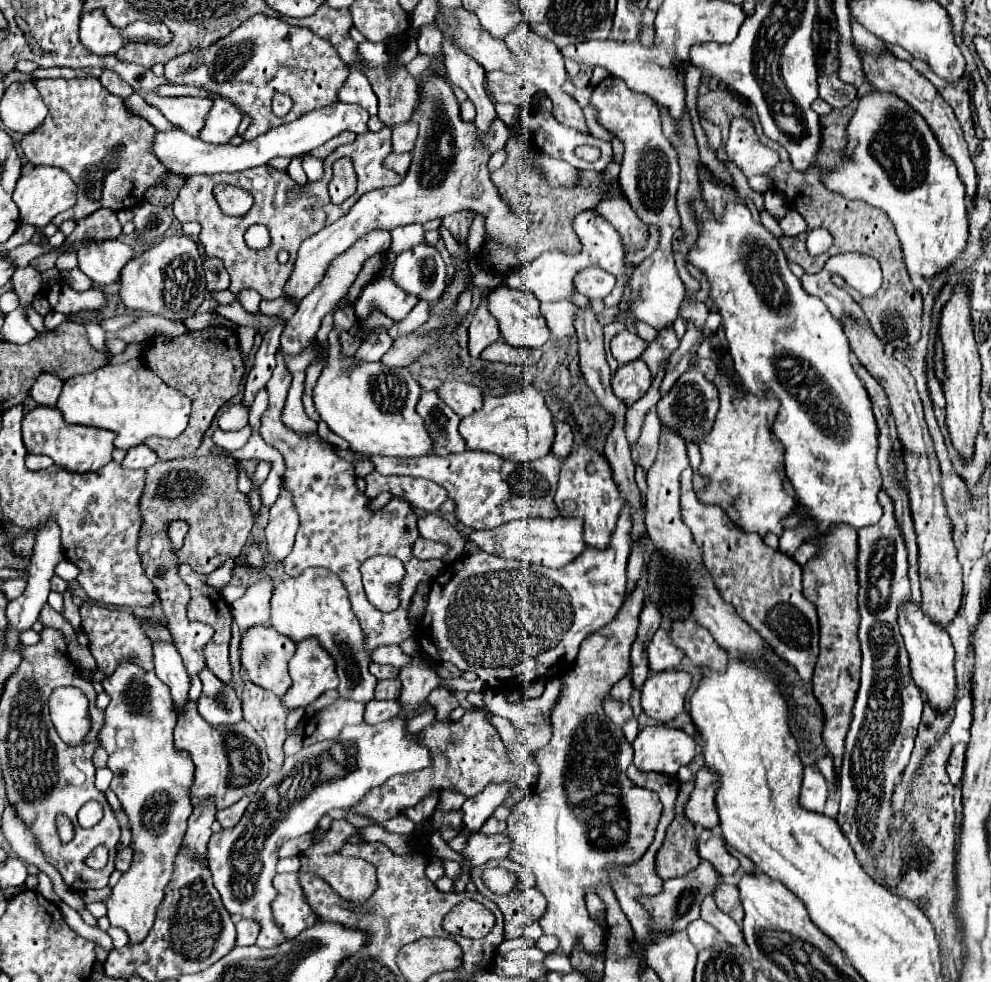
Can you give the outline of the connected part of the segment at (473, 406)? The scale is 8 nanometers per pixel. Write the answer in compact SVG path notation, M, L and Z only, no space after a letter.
M458 380L442 382L442 386L438 388L438 394L440 394L442 402L448 404L460 418L470 416L482 404L480 390L472 384L464 384L464 382L458 382Z

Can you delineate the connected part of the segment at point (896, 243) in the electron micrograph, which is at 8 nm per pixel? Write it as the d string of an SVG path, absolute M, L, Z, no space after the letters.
M760 138L764 146L776 150L780 154L780 162L766 172L772 180L772 188L778 194L778 186L780 188L790 188L788 192L794 192L792 198L792 206L806 218L806 224L810 230L814 228L826 228L834 242L830 246L828 252L820 254L820 256L810 256L806 250L806 234L794 236L794 238L780 238L780 246L786 254L786 258L790 262L796 262L804 268L804 272L812 274L812 272L820 272L826 264L826 260L834 254L844 254L844 252L860 252L864 256L872 256L880 262L884 280L882 280L882 288L870 296L870 298L862 298L860 308L864 310L870 328L874 330L874 334L882 340L888 342L892 348L900 346L900 348L908 348L914 346L920 340L920 320L922 320L922 294L916 296L916 288L910 282L908 270L904 266L904 256L902 256L902 248L900 248L900 240L894 232L894 226L890 222L890 218L878 210L868 206L866 202L848 202L846 198L828 192L820 178L818 178L818 166L812 166L812 170L806 172L798 172L792 170L792 164L788 162L788 152L778 144L772 142L768 138Z

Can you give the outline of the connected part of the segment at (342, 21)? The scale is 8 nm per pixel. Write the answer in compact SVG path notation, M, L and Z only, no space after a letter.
M320 6L314 16L308 16L302 20L282 16L282 20L288 20L288 24L294 24L294 26L304 26L314 34L318 34L320 38L326 38L336 48L336 52L346 62L346 66L352 68L356 64L356 42L348 34L348 30L352 28L350 10L332 10L332 8Z

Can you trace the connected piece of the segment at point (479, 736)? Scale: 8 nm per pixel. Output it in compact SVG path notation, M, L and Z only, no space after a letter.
M478 708L466 710L466 714L456 722L434 720L418 734L420 738L424 738L424 746L428 746L432 754L432 766L412 774L392 776L388 778L388 782L384 782L384 786L368 790L368 794L352 806L354 814L370 818L374 820L374 824L382 826L386 820L398 816L402 810L422 802L434 790L456 790L466 798L472 798L480 794L480 790L484 790L488 784L510 782L519 774L519 768L506 754L506 747L498 736L498 730L488 722L488 714Z

